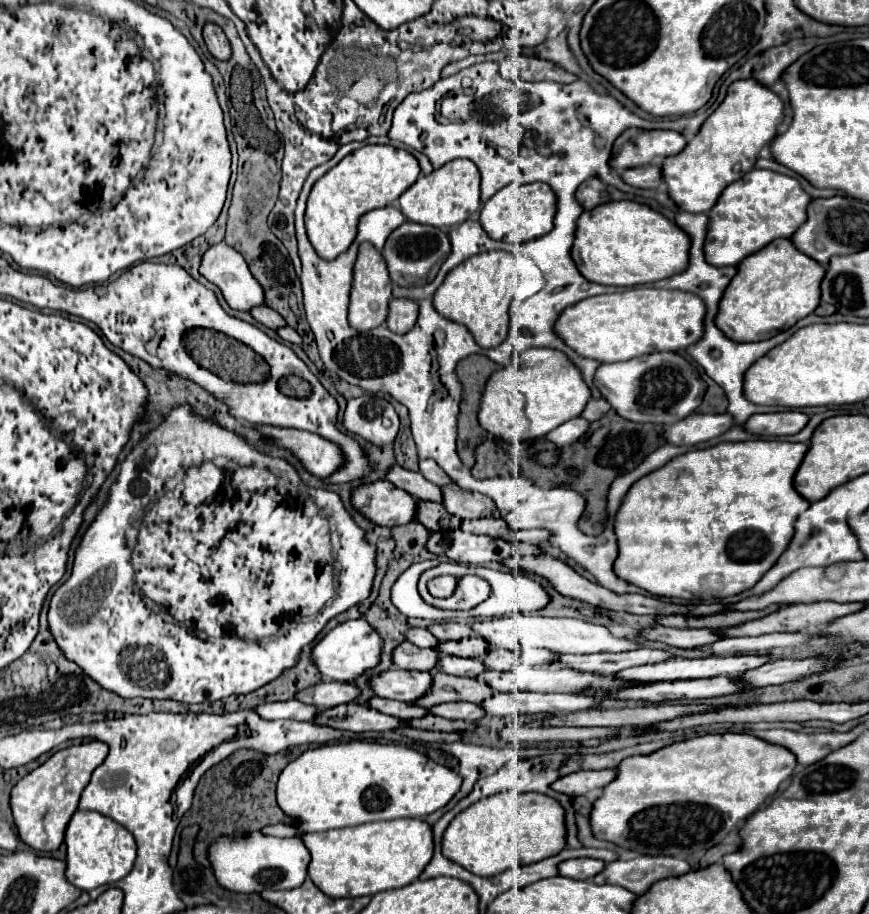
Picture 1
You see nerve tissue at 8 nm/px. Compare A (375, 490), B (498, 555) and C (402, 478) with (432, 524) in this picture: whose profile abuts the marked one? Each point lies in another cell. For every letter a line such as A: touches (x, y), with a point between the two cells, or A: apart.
A: touches (416, 510)
B: touches (444, 530)
C: touches (430, 501)

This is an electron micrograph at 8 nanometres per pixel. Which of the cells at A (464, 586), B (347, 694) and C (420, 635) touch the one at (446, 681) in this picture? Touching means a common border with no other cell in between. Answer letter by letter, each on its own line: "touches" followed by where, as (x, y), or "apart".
A: apart
B: apart
C: apart

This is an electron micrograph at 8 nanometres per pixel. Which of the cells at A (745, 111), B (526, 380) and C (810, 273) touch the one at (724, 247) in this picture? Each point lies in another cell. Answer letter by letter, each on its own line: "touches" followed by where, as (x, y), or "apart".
A: touches (728, 186)
B: apart
C: touches (763, 247)

